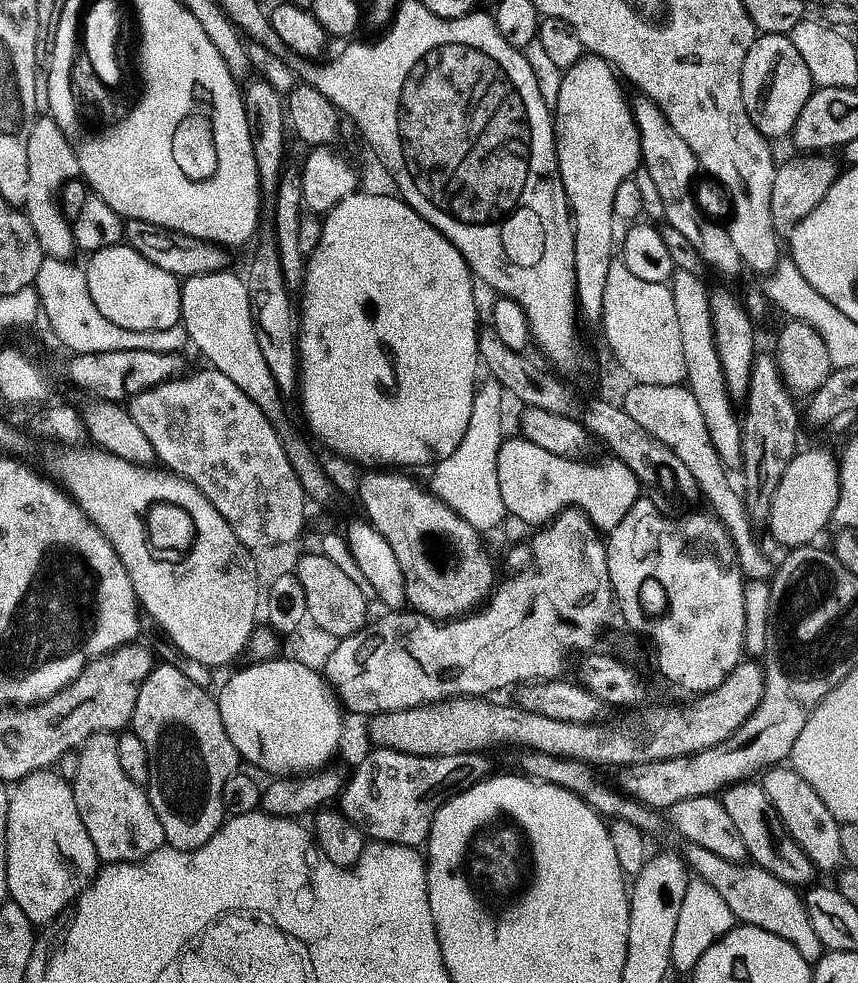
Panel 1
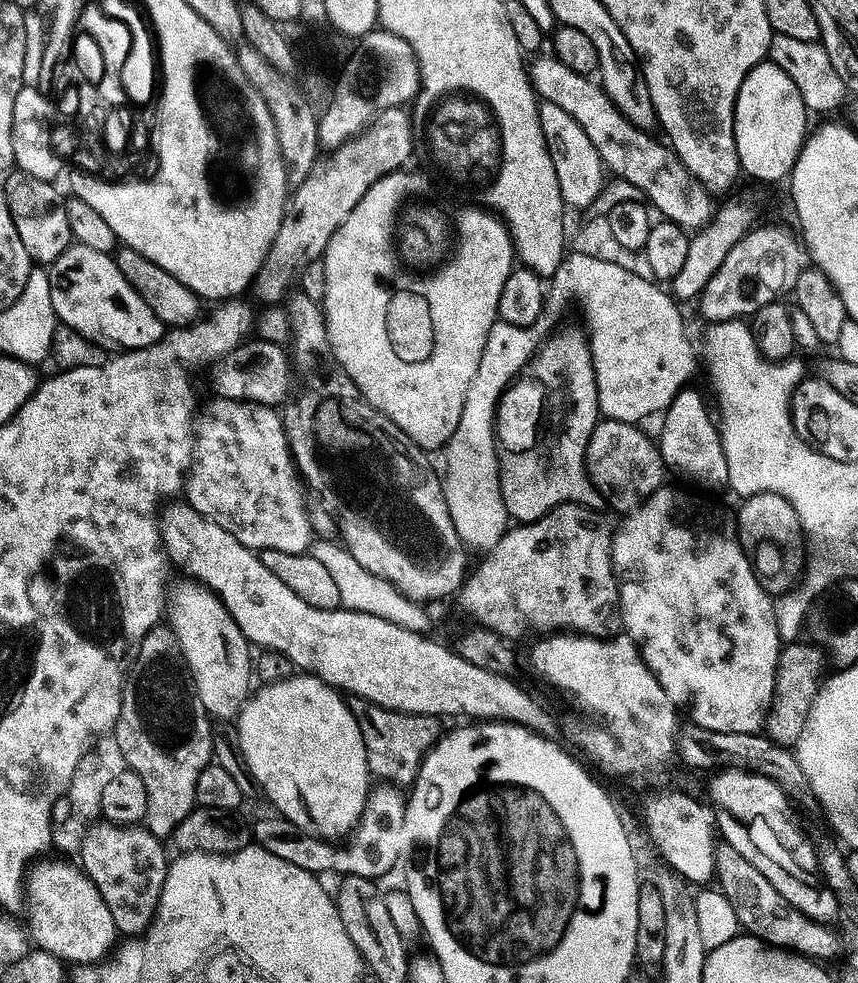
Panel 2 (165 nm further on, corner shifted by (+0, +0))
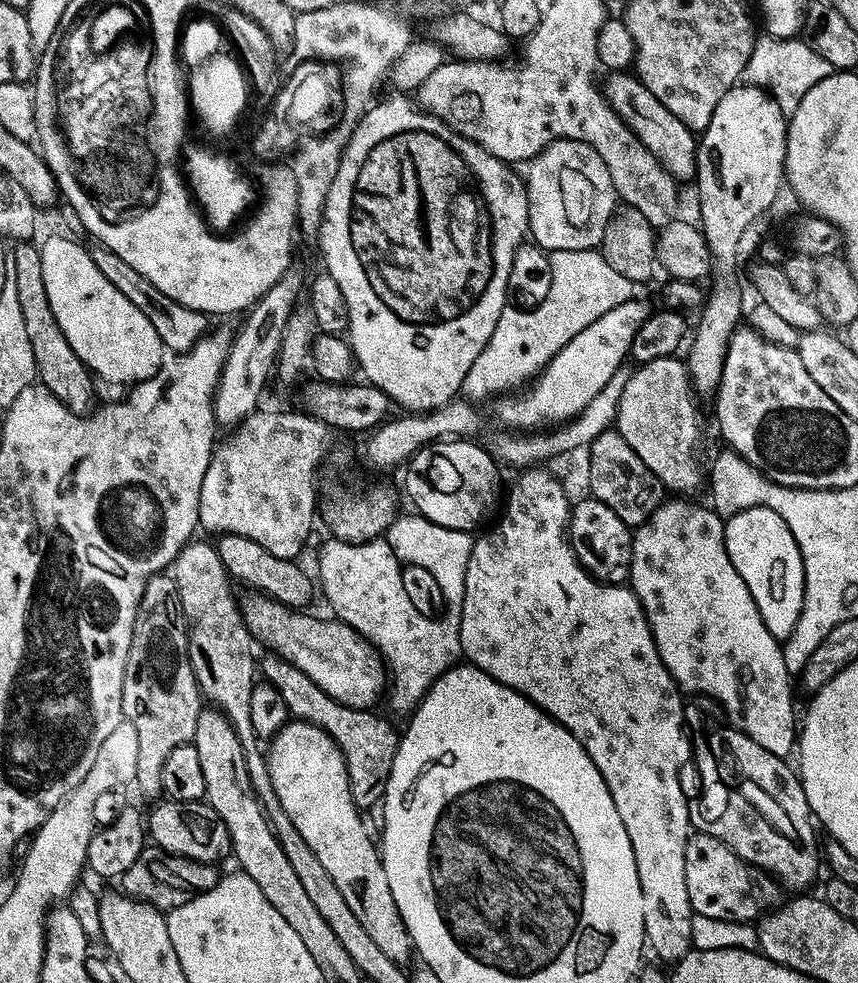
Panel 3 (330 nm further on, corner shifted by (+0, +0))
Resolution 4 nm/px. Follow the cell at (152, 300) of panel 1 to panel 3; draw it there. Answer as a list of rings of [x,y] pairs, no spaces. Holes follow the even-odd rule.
[[[52,236],[42,244],[40,257],[50,310],[54,312],[54,318],[62,334],[66,336],[66,342],[70,344],[74,354],[78,354],[78,358],[88,367],[93,377],[100,379],[101,376],[110,384],[128,384],[127,386],[135,386],[154,378],[166,359],[162,338],[158,338],[158,330],[154,330],[150,318],[146,318],[146,314],[142,314],[142,310],[138,310],[138,306],[134,306],[134,302],[130,302],[126,294],[120,293],[111,284],[110,278],[102,274],[102,270],[98,270],[98,266],[92,261],[91,251],[64,236]]]

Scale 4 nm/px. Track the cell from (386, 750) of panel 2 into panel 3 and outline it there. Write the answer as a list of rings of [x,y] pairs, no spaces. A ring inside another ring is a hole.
[[[269,655],[269,660],[262,664],[262,676],[267,683],[274,685],[285,698],[286,706],[297,721],[318,726],[330,734],[333,742],[340,747],[344,760],[348,764],[348,777],[352,787],[352,797],[357,808],[367,810],[381,803],[381,789],[385,787],[392,773],[394,758],[398,754],[401,733],[396,732],[392,724],[387,724],[375,711],[359,712],[357,708],[342,706],[326,690],[322,690],[302,670],[281,660],[279,656]]]

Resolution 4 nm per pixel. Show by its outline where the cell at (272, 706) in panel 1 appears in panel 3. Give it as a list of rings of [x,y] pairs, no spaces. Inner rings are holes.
[[[289,722],[278,733],[276,739],[271,741],[266,755],[270,778],[274,782],[275,792],[278,793],[278,802],[282,802],[282,810],[290,814],[290,822],[294,822],[298,834],[306,838],[306,846],[310,846],[310,850],[318,854],[319,861],[341,890],[342,897],[346,898],[350,910],[354,912],[354,917],[374,940],[375,945],[390,958],[390,961],[408,966],[412,956],[414,960],[412,939],[398,910],[398,902],[394,902],[394,894],[390,894],[390,878],[386,878],[381,849],[377,841],[375,844],[368,837],[368,828],[360,817],[363,816],[361,809],[357,808],[352,797],[348,764],[344,760],[340,747],[333,742],[330,734],[326,734],[318,726],[303,722]]]

